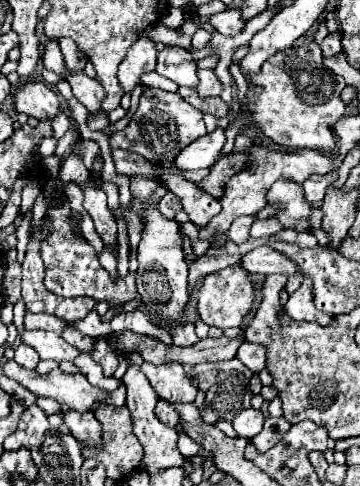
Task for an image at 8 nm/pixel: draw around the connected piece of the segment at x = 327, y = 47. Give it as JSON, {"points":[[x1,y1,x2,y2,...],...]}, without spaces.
{"points":[[330,33,326,35,326,39,322,41,322,57,332,57,332,55,338,55,342,51,340,47,340,33]]}

